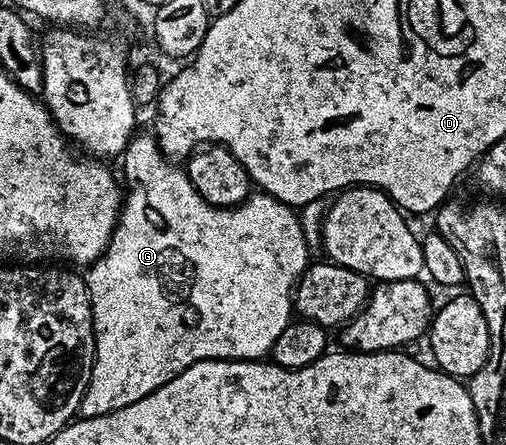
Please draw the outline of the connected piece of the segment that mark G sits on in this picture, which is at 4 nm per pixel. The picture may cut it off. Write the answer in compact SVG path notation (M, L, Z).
M135 133L130 143L120 155L122 170L130 181L124 190L122 210L118 214L118 223L112 232L106 250L95 261L91 262L85 271L86 292L90 296L90 311L94 317L94 363L90 369L90 379L86 385L84 396L78 405L78 414L83 418L104 416L108 412L116 412L120 408L128 408L128 404L136 404L136 400L144 400L156 388L168 384L180 372L184 372L192 364L207 362L209 358L223 360L262 360L273 351L276 340L284 332L284 328L292 321L294 308L294 288L298 284L298 277L305 272L308 265L306 249L308 243L302 232L302 221L296 213L295 207L285 206L265 192L251 193L250 197L240 206L219 208L208 204L200 192L190 183L190 177L185 169L178 170L173 161L167 160L158 147L157 137L153 133Z

